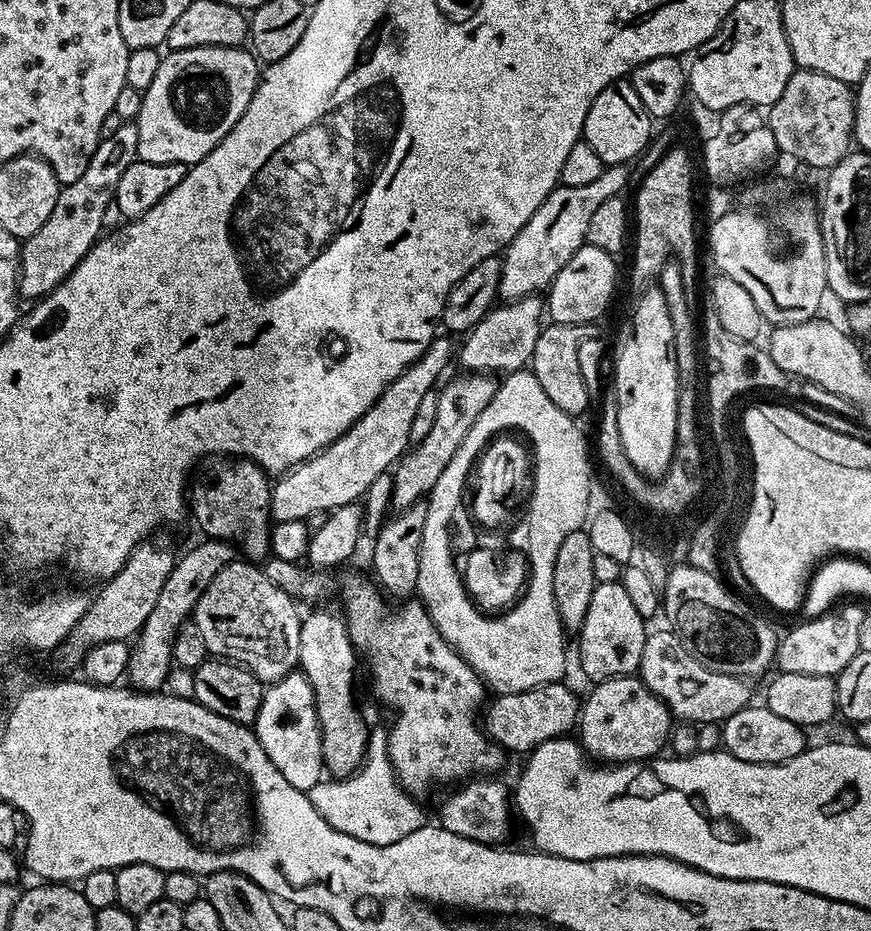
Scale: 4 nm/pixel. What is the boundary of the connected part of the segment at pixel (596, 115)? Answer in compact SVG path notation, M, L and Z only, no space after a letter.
M625 78L614 81L590 106L584 123L584 135L586 141L597 153L598 158L606 166L614 164L628 164L648 144L652 136L654 121L652 115L642 106L642 98L638 98L631 79Z

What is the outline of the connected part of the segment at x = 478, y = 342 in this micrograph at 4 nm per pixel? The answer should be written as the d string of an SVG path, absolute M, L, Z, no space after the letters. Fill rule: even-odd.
M539 295L524 296L521 300L504 302L493 307L492 311L484 315L473 326L472 331L463 337L464 345L461 348L459 345L458 348L458 364L460 360L461 369L485 374L521 371L531 361L534 342L538 342L545 316L546 304Z

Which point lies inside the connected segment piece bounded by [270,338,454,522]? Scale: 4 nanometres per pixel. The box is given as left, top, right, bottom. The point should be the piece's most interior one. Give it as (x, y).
(339, 475)

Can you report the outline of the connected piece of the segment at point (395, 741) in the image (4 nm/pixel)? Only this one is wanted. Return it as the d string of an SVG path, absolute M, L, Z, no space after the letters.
M352 572L340 580L340 600L344 603L342 619L348 625L348 637L357 653L368 663L372 692L388 708L396 711L396 721L388 728L388 757L398 782L412 796L425 798L439 784L456 786L469 778L496 774L505 753L482 727L482 709L486 704L486 685L480 675L445 642L434 626L428 609L416 598L403 601L401 608L391 608L383 592L367 575Z

